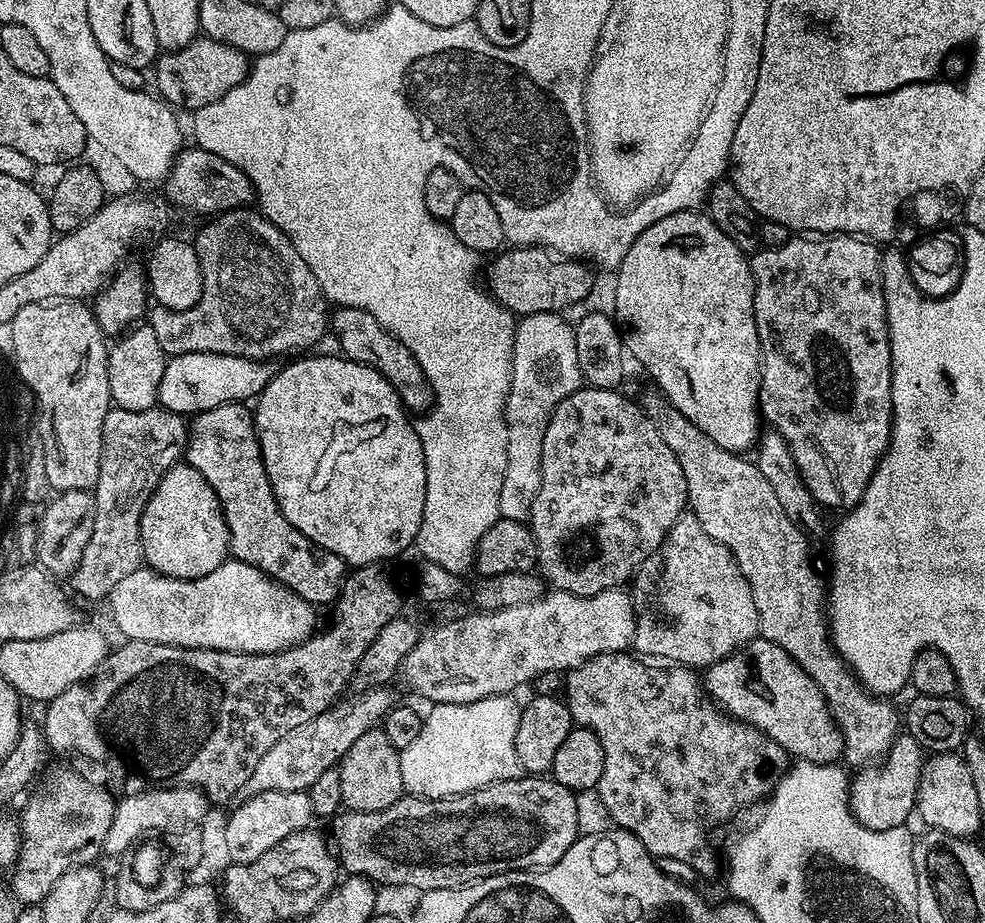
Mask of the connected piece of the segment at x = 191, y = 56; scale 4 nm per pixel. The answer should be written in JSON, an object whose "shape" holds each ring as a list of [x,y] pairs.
{"shape":[[[197,38],[191,40],[185,48],[179,48],[177,52],[157,55],[154,65],[157,88],[155,91],[173,109],[195,110],[202,106],[210,106],[210,102],[218,102],[222,94],[230,94],[234,86],[238,86],[247,78],[249,67],[250,57],[247,52],[234,46],[226,46],[217,40]]]}

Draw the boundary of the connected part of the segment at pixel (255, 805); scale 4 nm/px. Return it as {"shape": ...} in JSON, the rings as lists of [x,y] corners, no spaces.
{"shape":[[[266,790],[257,796],[241,799],[236,809],[227,813],[226,839],[234,864],[248,864],[273,849],[284,838],[307,829],[313,823],[312,807],[307,792]]]}

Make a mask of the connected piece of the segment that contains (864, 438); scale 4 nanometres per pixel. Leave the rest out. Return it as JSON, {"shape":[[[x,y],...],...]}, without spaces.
{"shape":[[[828,234],[823,238],[789,238],[777,248],[761,247],[751,257],[754,282],[754,322],[758,326],[760,343],[760,414],[773,429],[782,434],[790,446],[804,485],[817,505],[847,510],[859,502],[874,470],[880,464],[892,437],[892,359],[886,318],[884,283],[880,277],[882,252],[873,241],[851,234]]]}

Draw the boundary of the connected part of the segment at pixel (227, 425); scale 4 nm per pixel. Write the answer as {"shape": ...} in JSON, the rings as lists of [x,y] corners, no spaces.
{"shape":[[[233,402],[214,406],[214,410],[195,413],[191,417],[188,429],[186,463],[194,470],[198,470],[198,474],[202,474],[206,482],[210,482],[220,503],[220,513],[223,514],[228,527],[228,551],[235,559],[262,570],[270,579],[286,585],[290,590],[294,590],[294,594],[298,594],[314,606],[328,603],[331,605],[344,587],[345,562],[342,558],[338,558],[338,554],[319,551],[315,544],[308,541],[306,534],[294,530],[294,526],[286,522],[268,481],[264,459],[260,453],[260,443],[256,437],[253,413],[249,409],[247,412],[244,408],[247,407],[243,403]]]}

